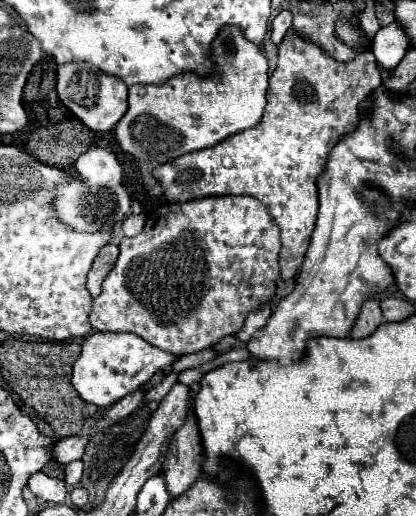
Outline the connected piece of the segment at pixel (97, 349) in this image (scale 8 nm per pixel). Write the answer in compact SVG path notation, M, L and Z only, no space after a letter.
M91 333L81 343L81 353L73 365L73 387L79 397L97 407L109 407L133 393L141 385L145 385L157 371L169 367L177 361L177 357L169 351L157 349L147 341L139 339L135 333Z

